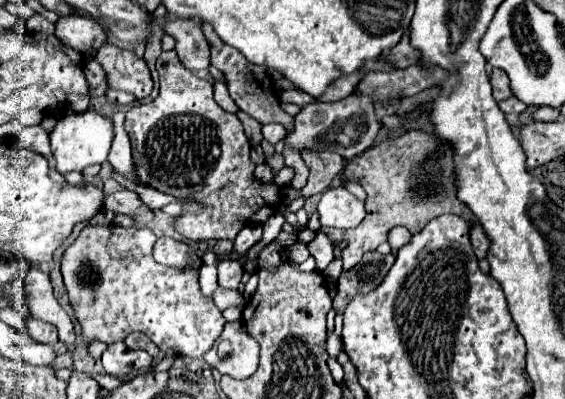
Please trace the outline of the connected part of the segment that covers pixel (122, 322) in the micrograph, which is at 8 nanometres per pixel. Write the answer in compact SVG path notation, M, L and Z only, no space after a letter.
M86 225L62 255L62 275L70 295L70 305L88 341L98 337L110 345L114 341L124 341L134 331L140 331L148 335L160 351L172 349L178 355L202 357L220 337L226 319L214 305L212 297L202 295L198 285L198 269L192 269L190 265L186 265L186 269L166 267L154 261L152 257L154 241L156 235L148 227Z

